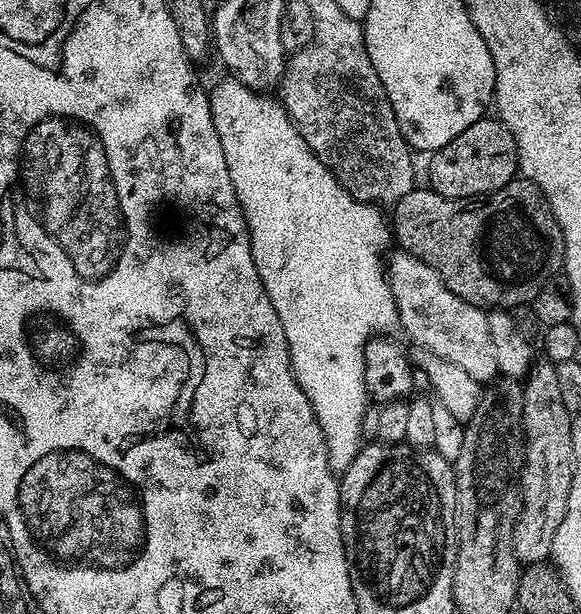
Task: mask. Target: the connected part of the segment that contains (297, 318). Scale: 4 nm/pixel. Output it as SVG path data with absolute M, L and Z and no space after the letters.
M232 76L226 77L226 79L226 82L219 83L214 90L211 90L209 107L211 116L215 120L215 132L219 132L219 144L223 144L223 156L227 160L227 168L231 172L231 184L235 184L237 199L249 225L249 239L255 268L259 272L259 280L263 280L263 288L267 292L271 304L275 304L275 312L279 312L279 324L283 324L283 336L287 336L287 348L295 380L307 396L307 400L319 420L319 428L323 428L323 440L327 444L329 467L335 472L344 472L351 464L351 460L355 460L357 451L363 445L361 425L365 422L365 405L370 405L371 402L365 389L365 377L363 376L365 343L374 336L388 335L389 329L398 325L397 305L389 287L387 266L383 261L383 255L386 253L385 245L391 242L391 226L386 215L384 218L381 215L384 213L374 203L360 202L348 190L341 187L341 181L322 164L319 156L315 156L315 152L307 144L307 140L303 140L303 136L297 131L297 125L289 119L289 113L285 111L285 107L281 105L280 101L273 99L272 102L268 98L270 96L268 93L252 90Z

